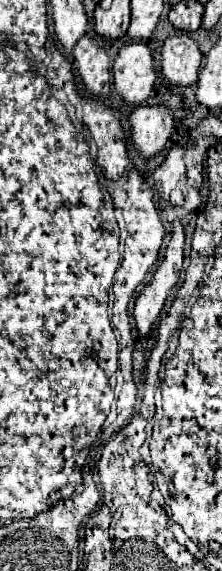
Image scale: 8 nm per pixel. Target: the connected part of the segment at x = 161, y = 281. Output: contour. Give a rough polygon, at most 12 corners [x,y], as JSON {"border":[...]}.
{"border":[[181,221],[151,283],[135,301],[133,317],[143,337],[179,279],[185,241]]}

